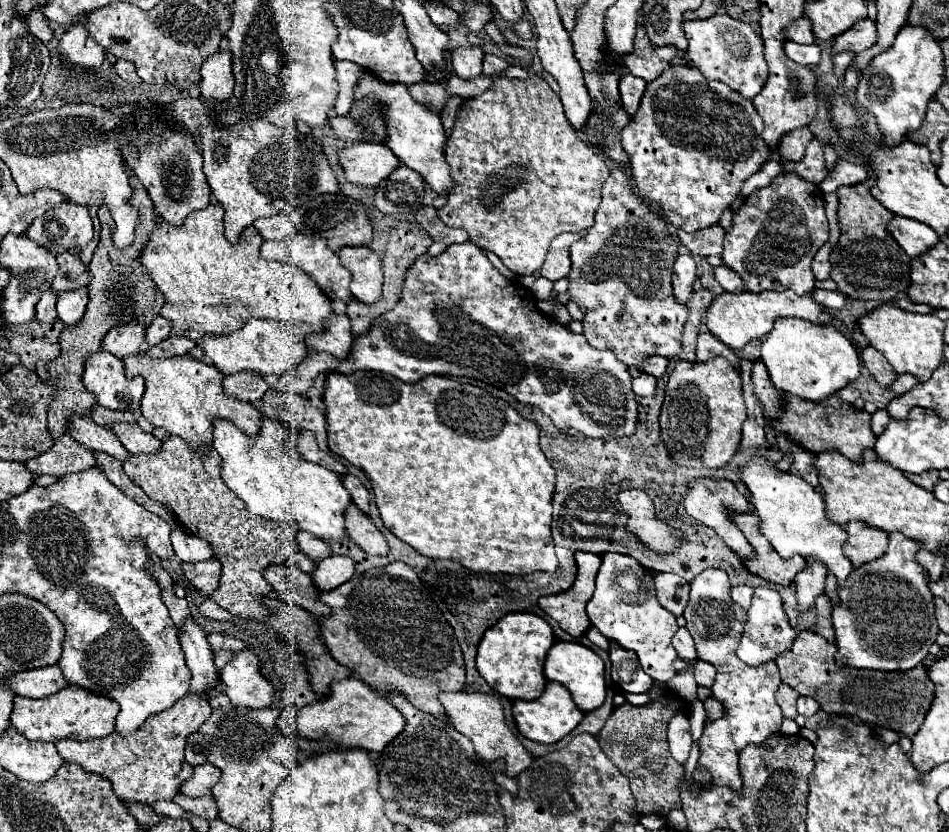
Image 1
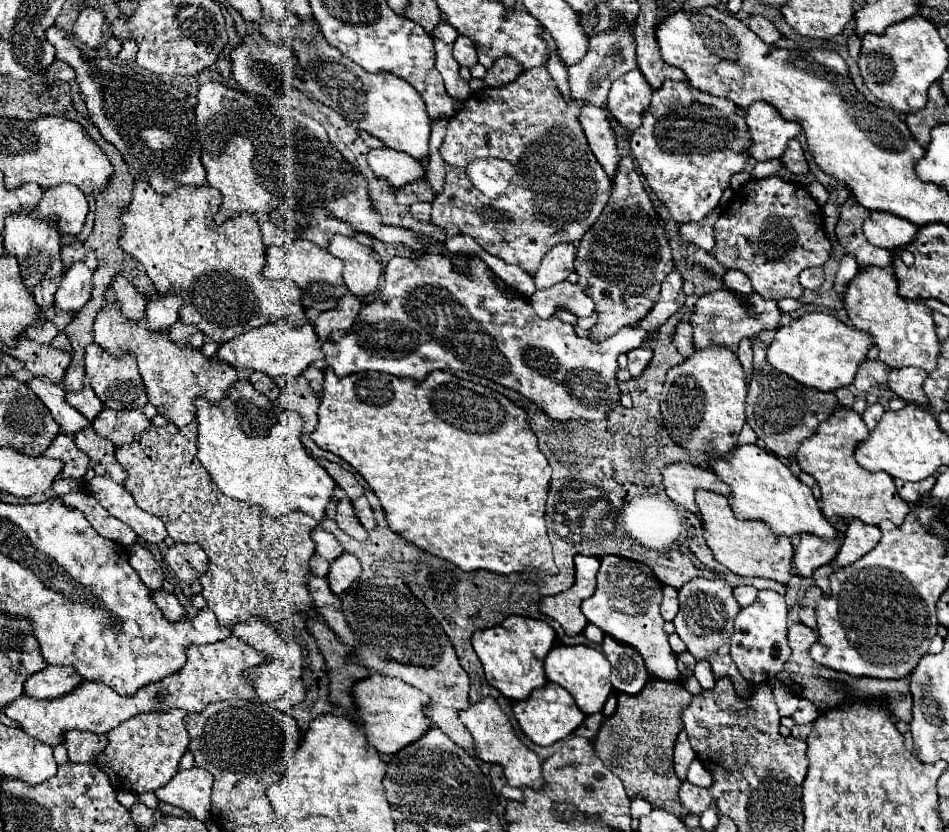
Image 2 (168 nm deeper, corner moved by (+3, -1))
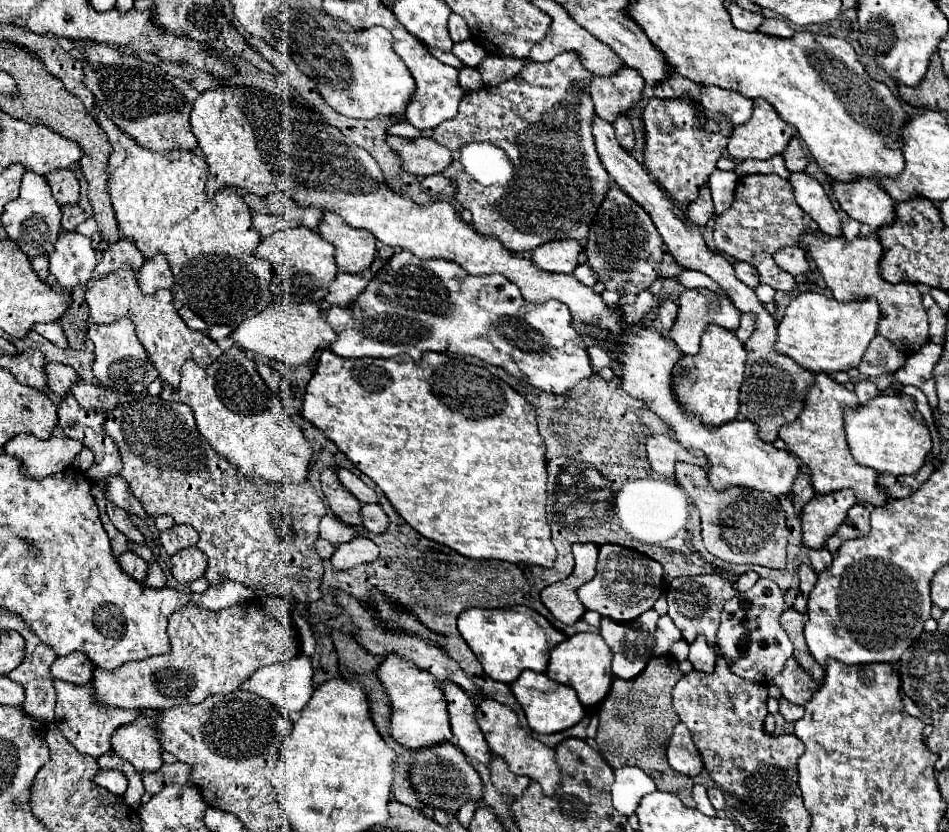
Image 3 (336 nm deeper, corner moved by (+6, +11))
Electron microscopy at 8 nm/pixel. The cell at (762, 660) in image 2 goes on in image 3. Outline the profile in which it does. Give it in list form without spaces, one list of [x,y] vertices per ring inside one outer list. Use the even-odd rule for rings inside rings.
[[[759,578],[753,588],[749,588],[743,594],[737,594],[735,598],[731,598],[725,604],[725,610],[721,612],[721,626],[717,632],[717,646],[719,646],[721,656],[727,660],[729,668],[737,676],[741,676],[745,680],[769,684],[781,672],[787,658],[793,654],[793,644],[779,624],[781,614],[783,614],[783,590],[773,580],[767,580],[767,578]]]

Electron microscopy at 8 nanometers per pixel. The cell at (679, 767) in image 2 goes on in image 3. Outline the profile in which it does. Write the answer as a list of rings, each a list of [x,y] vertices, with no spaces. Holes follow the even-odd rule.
[[[679,722],[673,728],[673,736],[667,746],[667,760],[673,770],[687,774],[687,776],[695,776],[703,770],[701,754],[697,752],[697,748],[691,740],[691,732],[683,722]]]

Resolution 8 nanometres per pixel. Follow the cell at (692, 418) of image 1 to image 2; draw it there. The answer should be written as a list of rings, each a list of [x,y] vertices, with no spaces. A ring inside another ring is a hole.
[[[708,346],[696,350],[686,362],[674,366],[666,374],[662,390],[662,416],[664,426],[672,440],[692,454],[708,454],[714,444],[714,454],[732,452],[738,446],[738,436],[744,426],[744,398],[746,374],[728,348]]]

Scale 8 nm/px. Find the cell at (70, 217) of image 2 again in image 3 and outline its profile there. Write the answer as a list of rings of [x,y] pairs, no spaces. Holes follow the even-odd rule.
[[[57,170],[53,174],[47,174],[45,180],[59,206],[79,202],[79,182],[71,170]]]

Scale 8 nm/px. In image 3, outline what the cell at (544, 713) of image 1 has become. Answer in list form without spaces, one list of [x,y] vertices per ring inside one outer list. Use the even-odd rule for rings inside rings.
[[[525,670],[517,682],[511,684],[511,690],[517,698],[517,702],[521,704],[525,716],[527,716],[527,722],[529,722],[529,728],[537,734],[553,734],[553,732],[561,732],[561,730],[567,730],[571,726],[575,726],[583,716],[585,716],[585,708],[581,706],[577,694],[573,688],[565,686],[565,684],[559,684],[559,682],[553,682],[547,674],[537,674],[537,672],[531,672],[531,670]]]

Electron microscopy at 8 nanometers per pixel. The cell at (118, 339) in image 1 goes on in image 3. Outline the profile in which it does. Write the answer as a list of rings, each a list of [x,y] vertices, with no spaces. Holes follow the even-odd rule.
[[[123,238],[115,244],[109,244],[103,250],[103,256],[99,260],[99,266],[95,268],[95,274],[107,276],[111,270],[117,270],[117,268],[123,268],[123,266],[131,266],[133,272],[139,272],[143,262],[145,262],[143,254],[133,246],[133,242]]]

